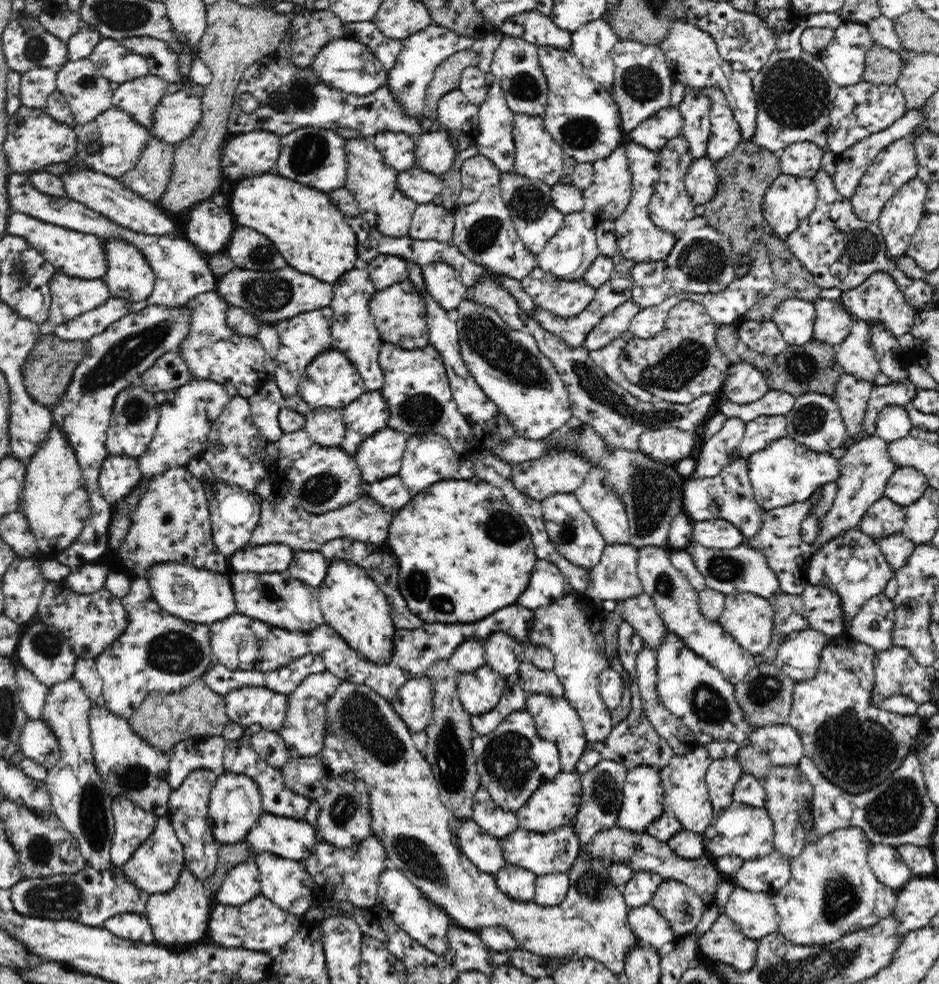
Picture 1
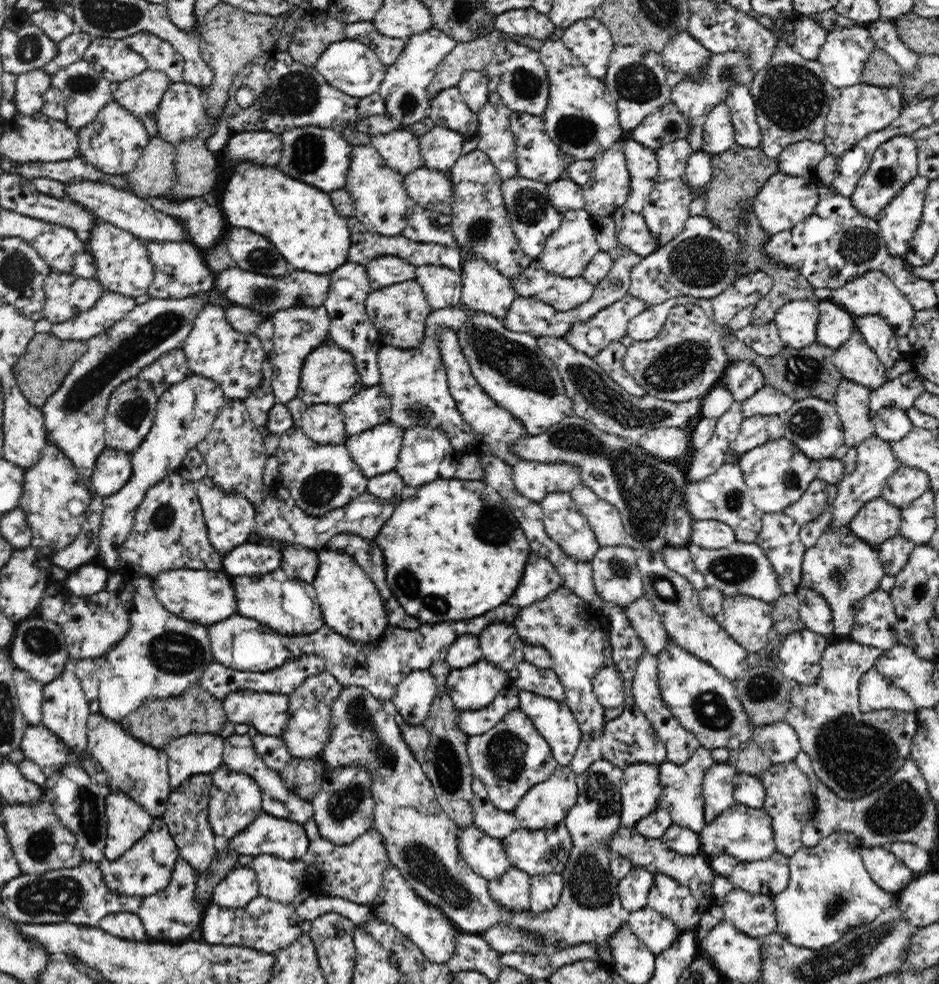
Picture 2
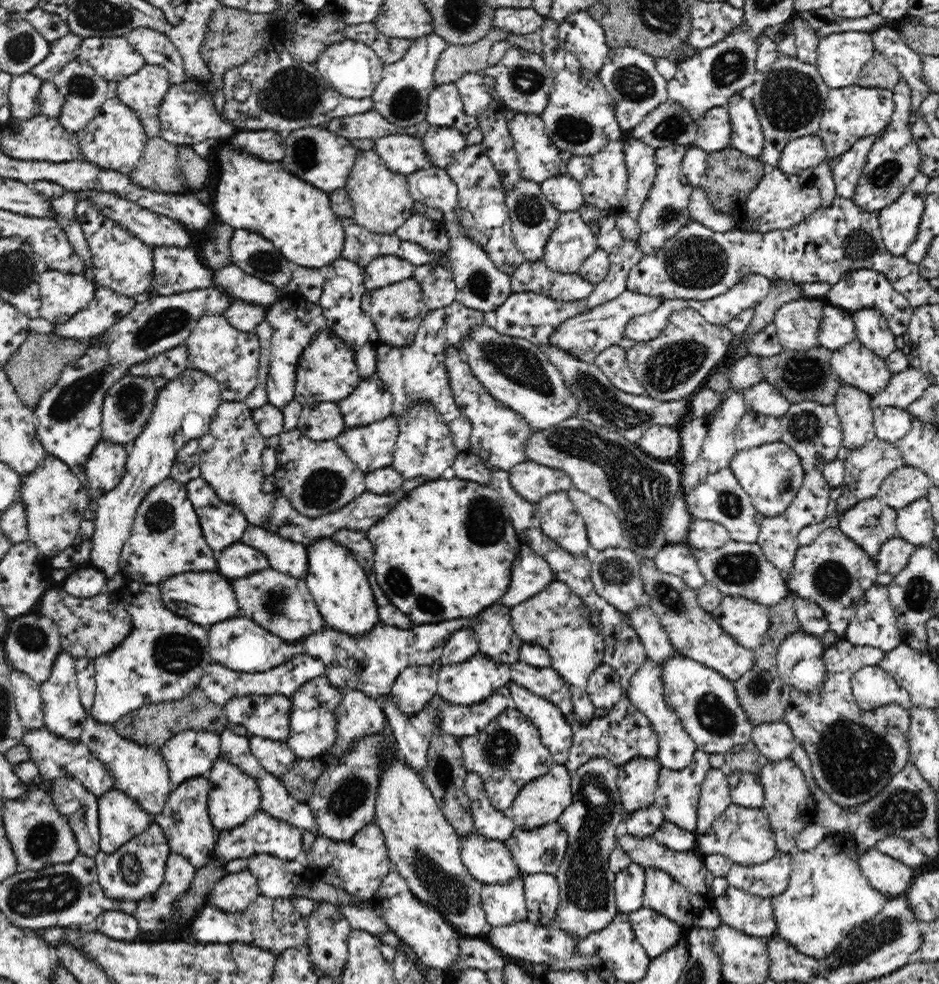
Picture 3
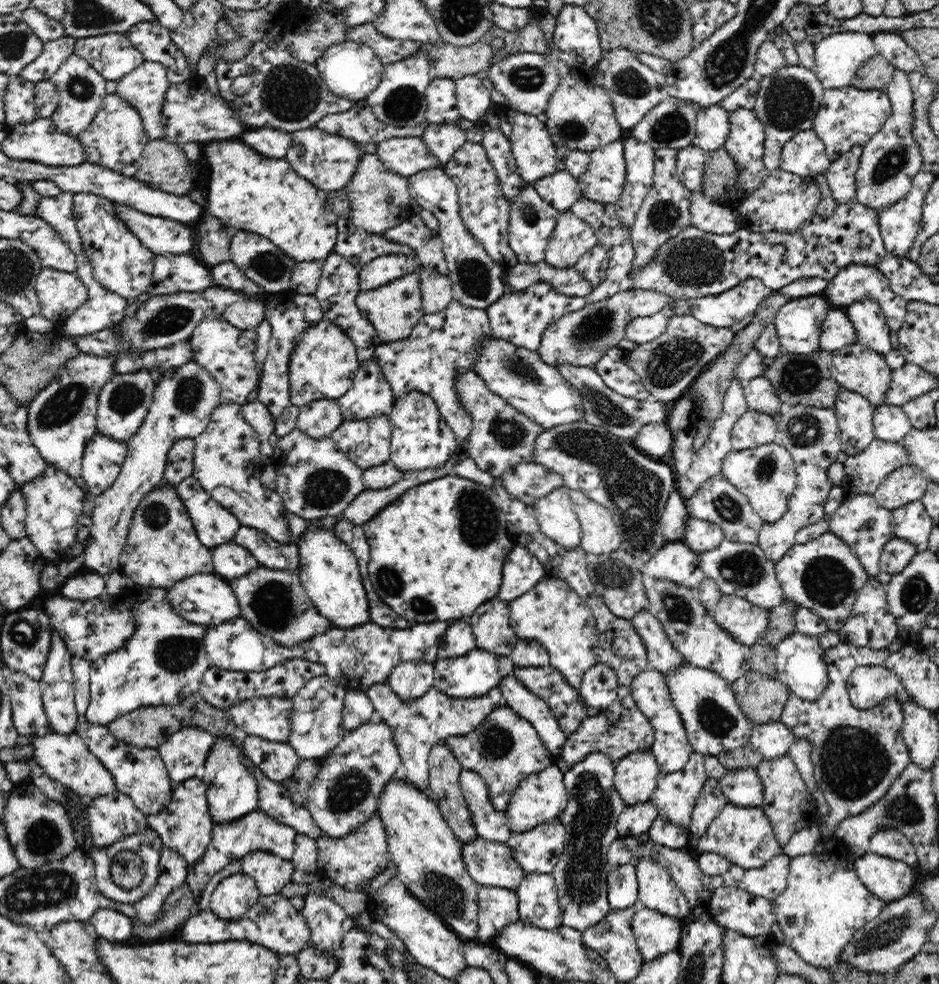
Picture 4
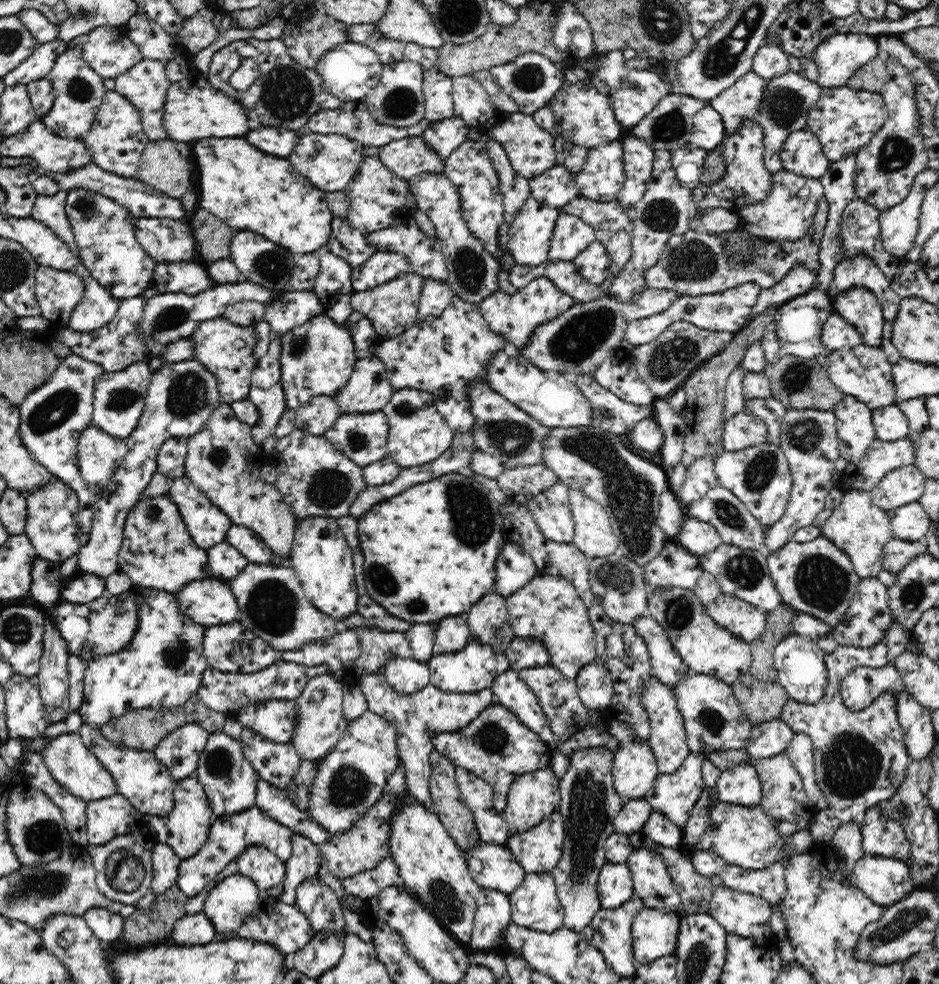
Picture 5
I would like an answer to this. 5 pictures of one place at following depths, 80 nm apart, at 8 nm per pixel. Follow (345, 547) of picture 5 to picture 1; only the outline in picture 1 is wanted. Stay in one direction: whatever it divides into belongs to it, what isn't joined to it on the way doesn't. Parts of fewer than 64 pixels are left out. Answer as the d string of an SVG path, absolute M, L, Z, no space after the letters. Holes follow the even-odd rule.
M353 561L326 562L322 584L315 588L324 623L372 662L386 662L392 650L395 625L390 600L363 569Z

